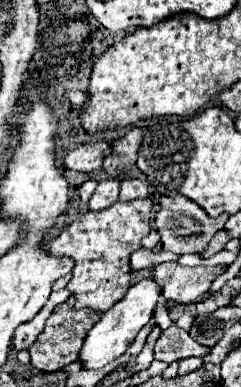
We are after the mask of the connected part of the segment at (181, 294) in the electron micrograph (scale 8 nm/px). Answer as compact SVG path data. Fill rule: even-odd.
M161 263L155 267L153 277L161 285L161 293L173 303L195 303L211 287L213 279L223 273L221 267L183 267L179 263Z

